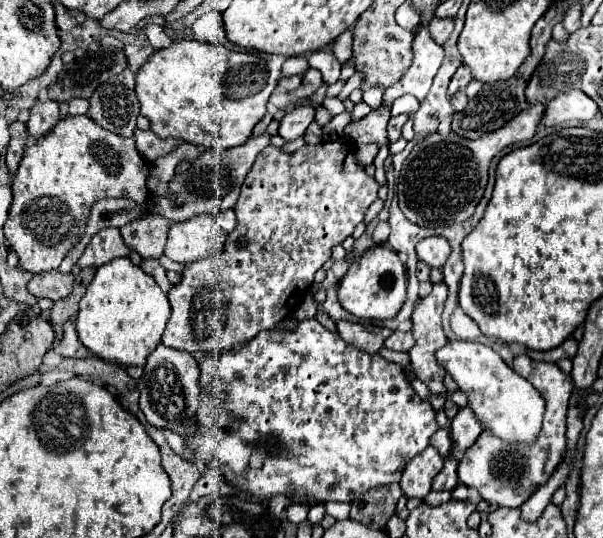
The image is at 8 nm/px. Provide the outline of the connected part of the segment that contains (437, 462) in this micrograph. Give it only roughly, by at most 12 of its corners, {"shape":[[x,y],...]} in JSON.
{"shape":[[428,446],[406,464],[400,488],[424,500],[444,458]]}

